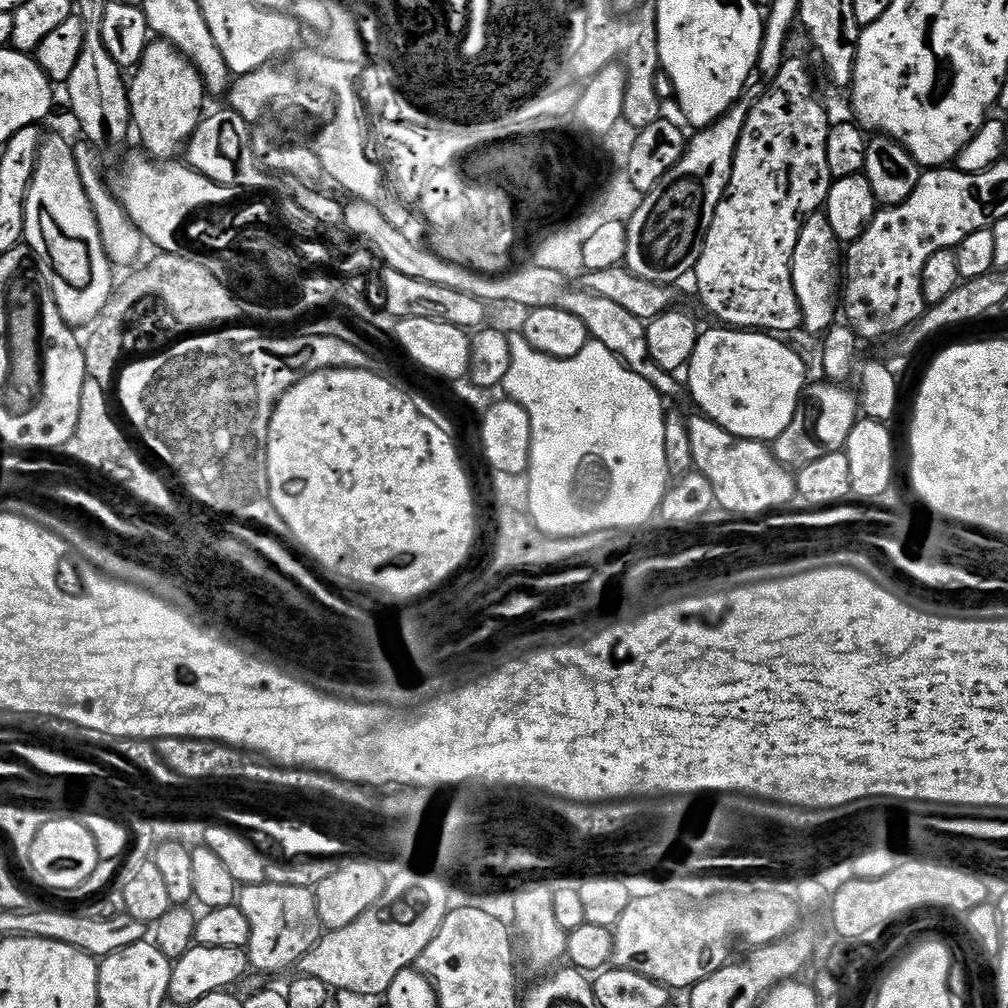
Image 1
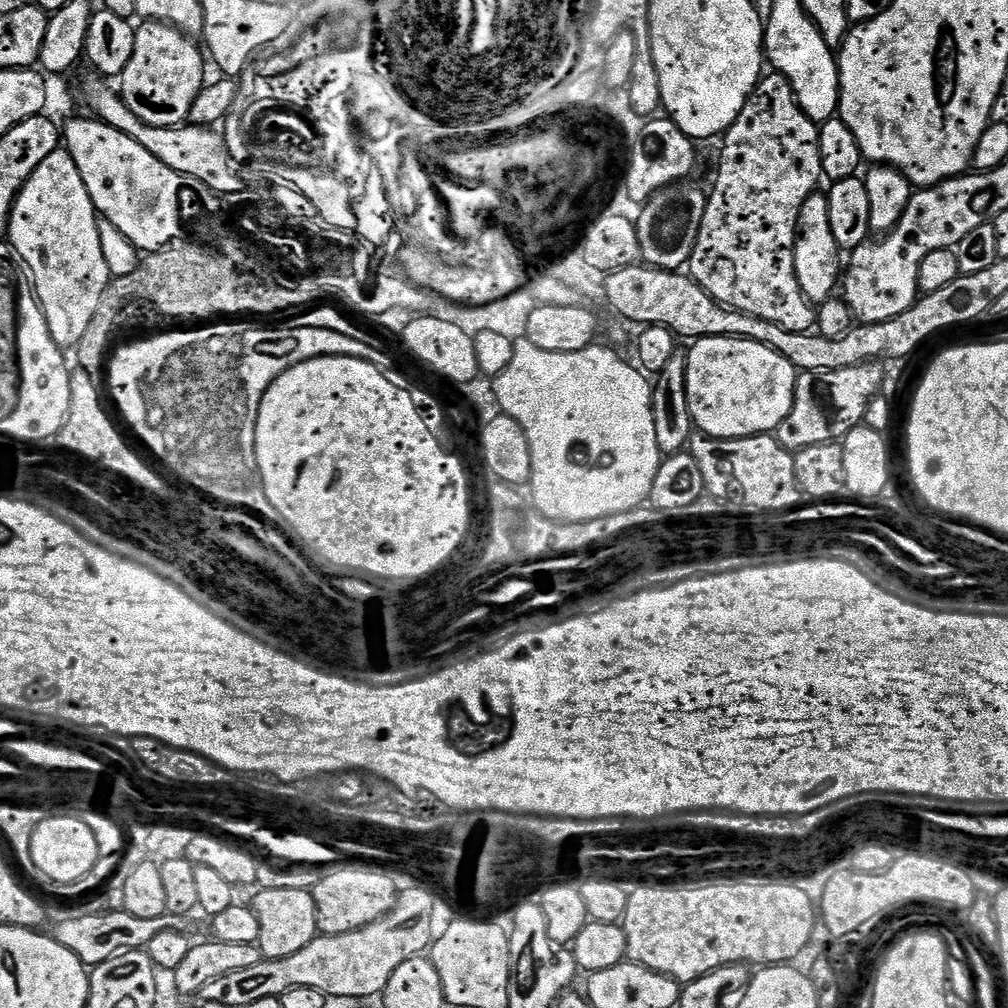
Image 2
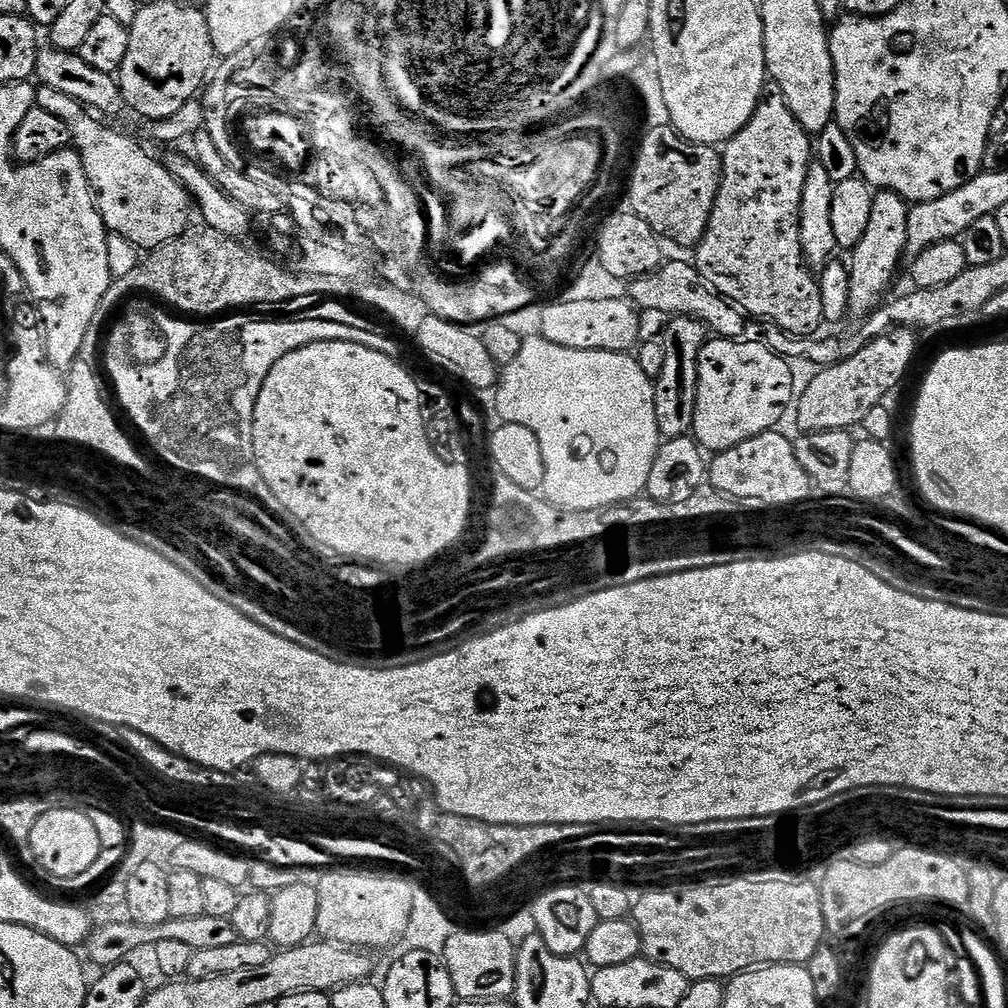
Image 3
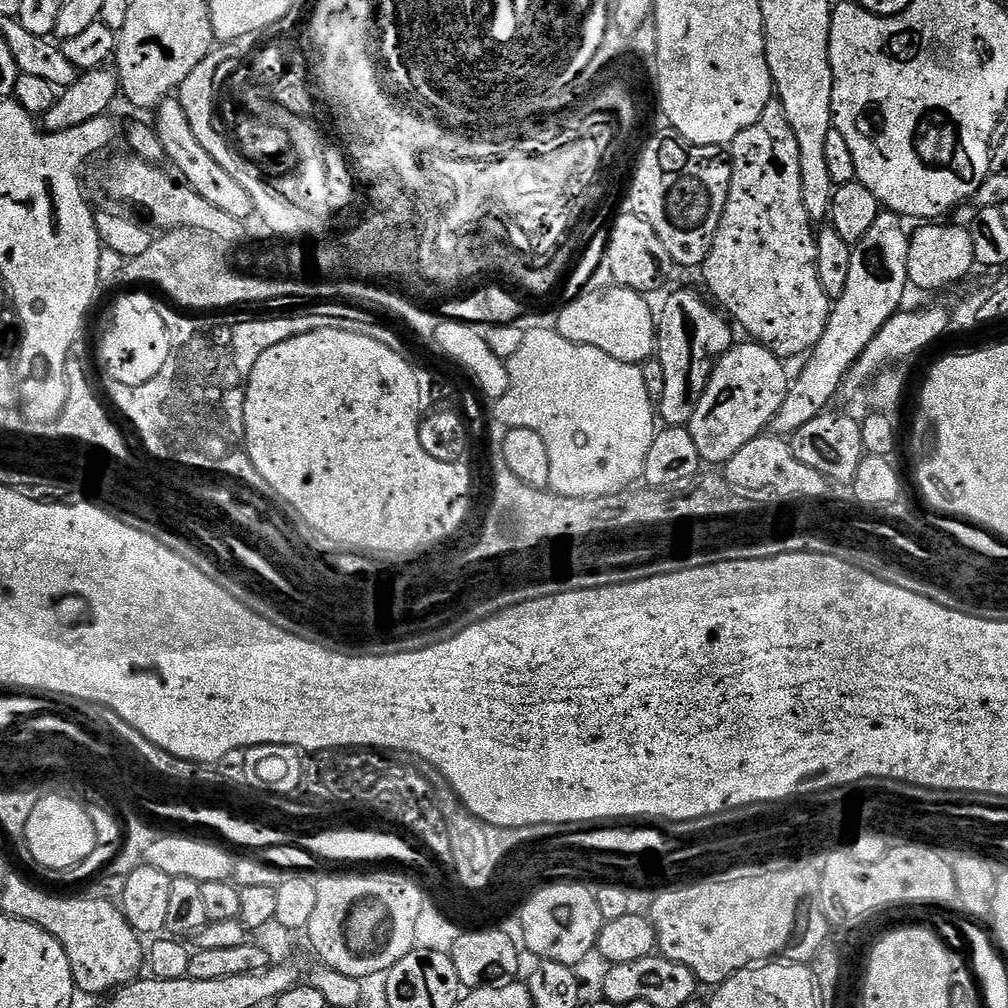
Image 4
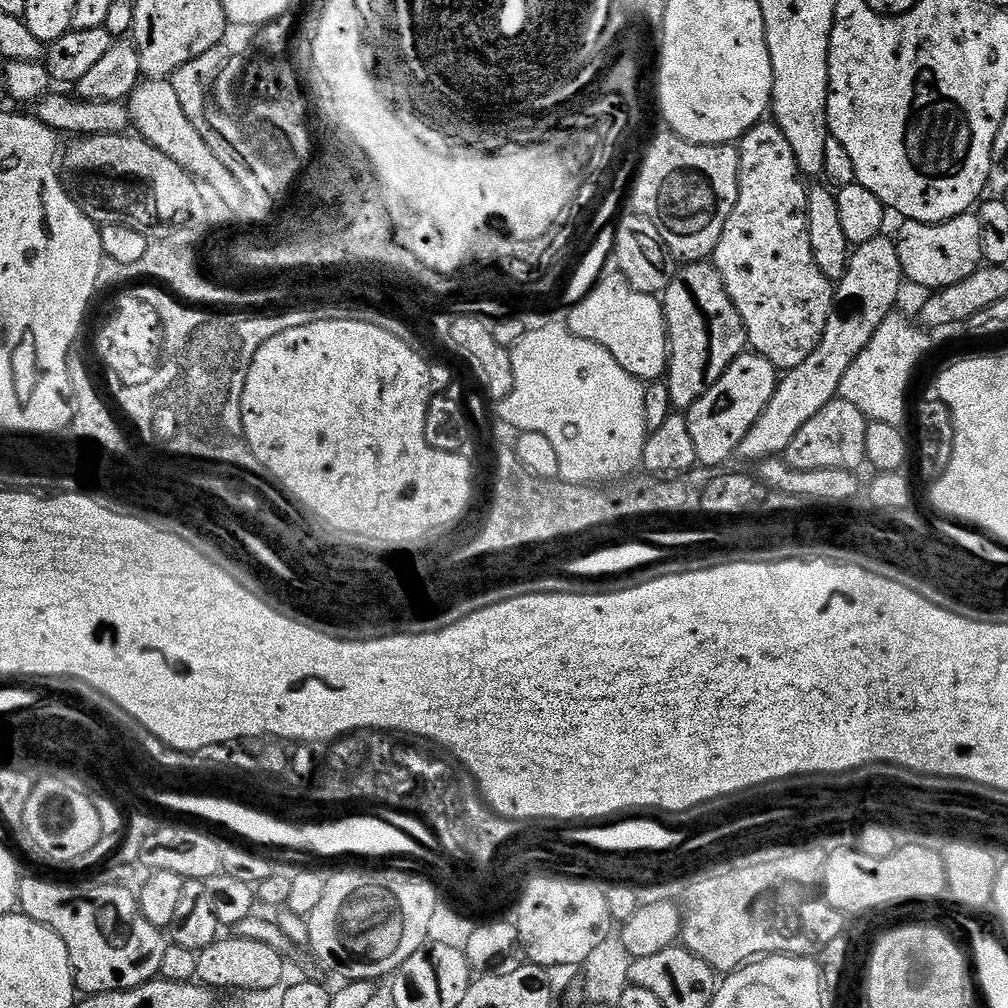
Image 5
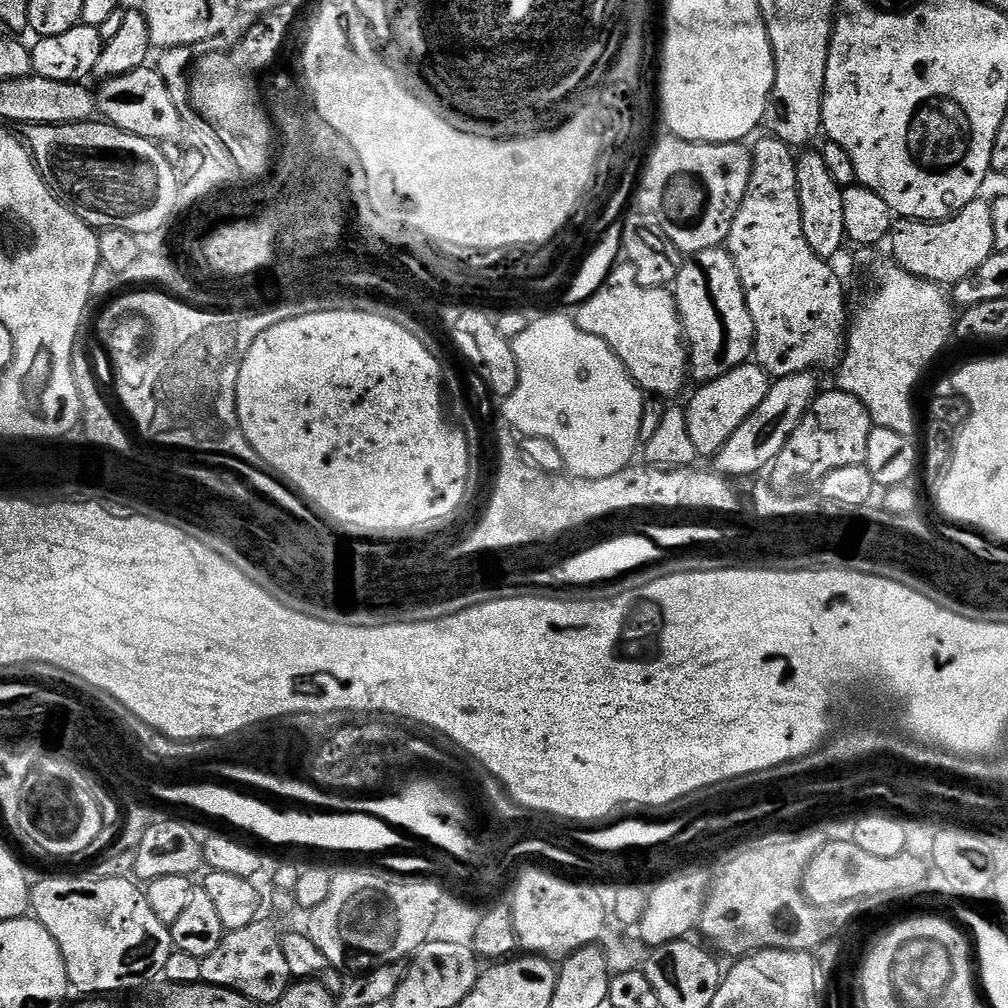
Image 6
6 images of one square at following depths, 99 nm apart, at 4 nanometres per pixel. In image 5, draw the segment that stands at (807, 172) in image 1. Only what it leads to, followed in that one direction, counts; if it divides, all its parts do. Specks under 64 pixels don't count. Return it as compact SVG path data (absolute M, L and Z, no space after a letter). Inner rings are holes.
M761 122L740 137L738 147L738 202L734 210L730 210L730 218L726 218L722 238L718 238L718 246L710 260L715 264L726 286L726 294L730 294L742 318L751 351L764 356L778 370L797 368L806 362L806 358L810 358L810 354L814 354L824 336L826 322L832 313L834 284L814 262L808 229L808 188L803 184L805 181L786 134L782 134L774 122Z

